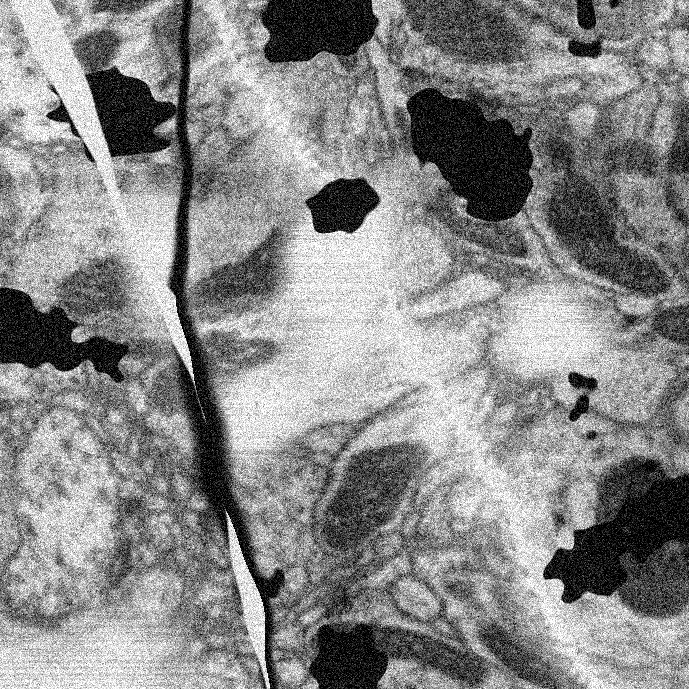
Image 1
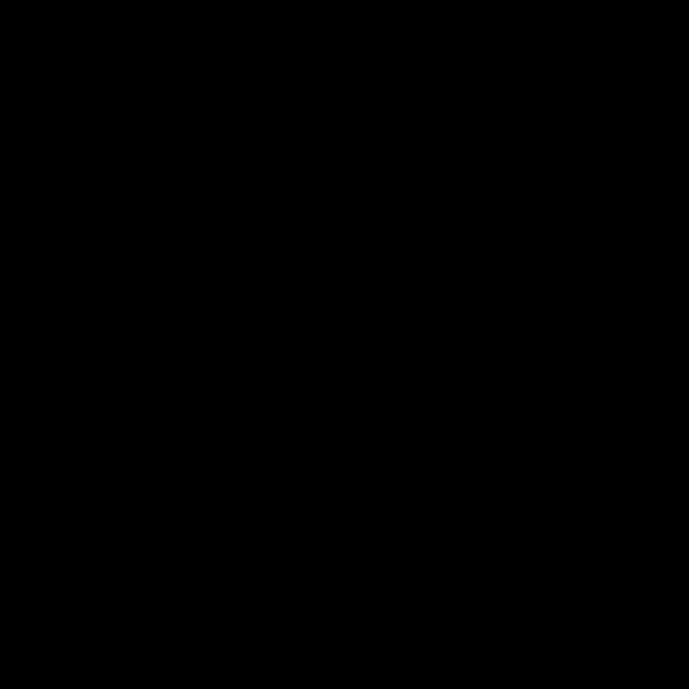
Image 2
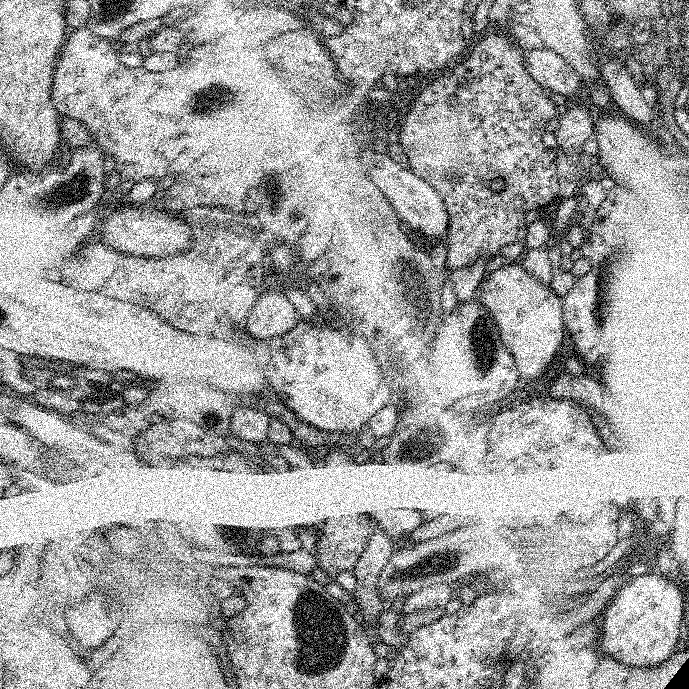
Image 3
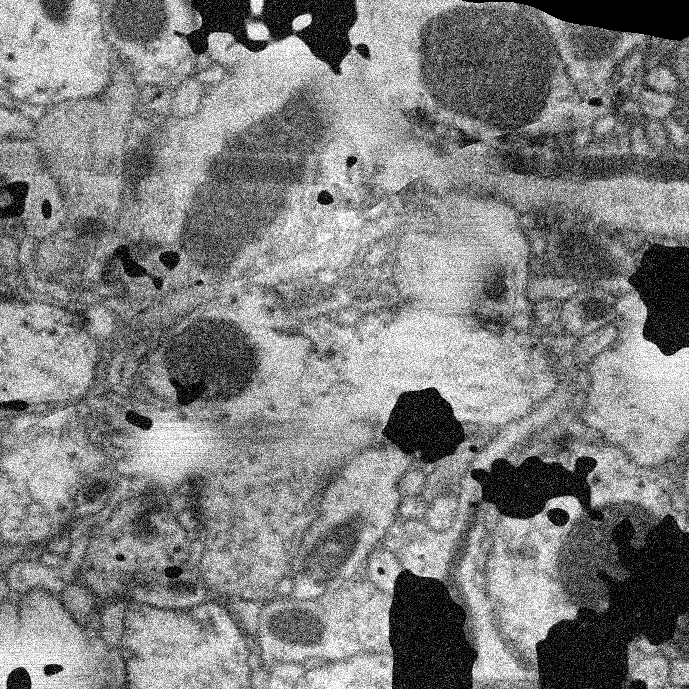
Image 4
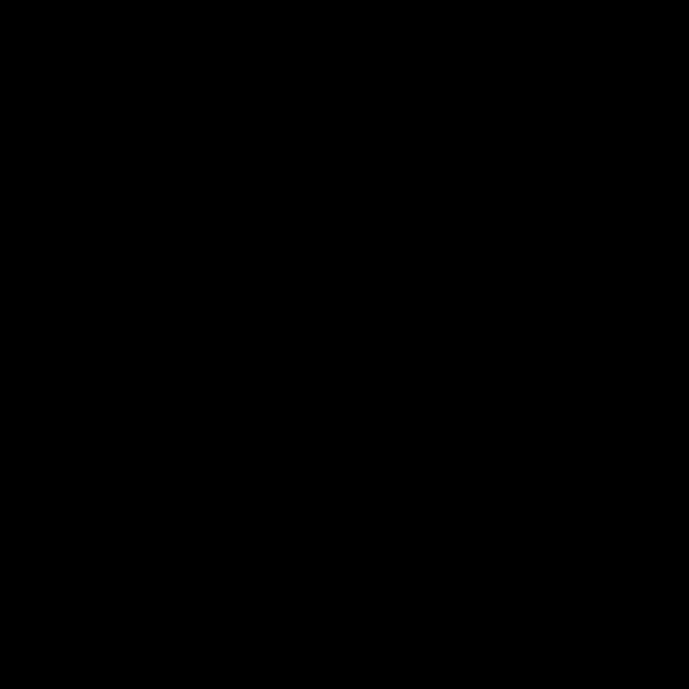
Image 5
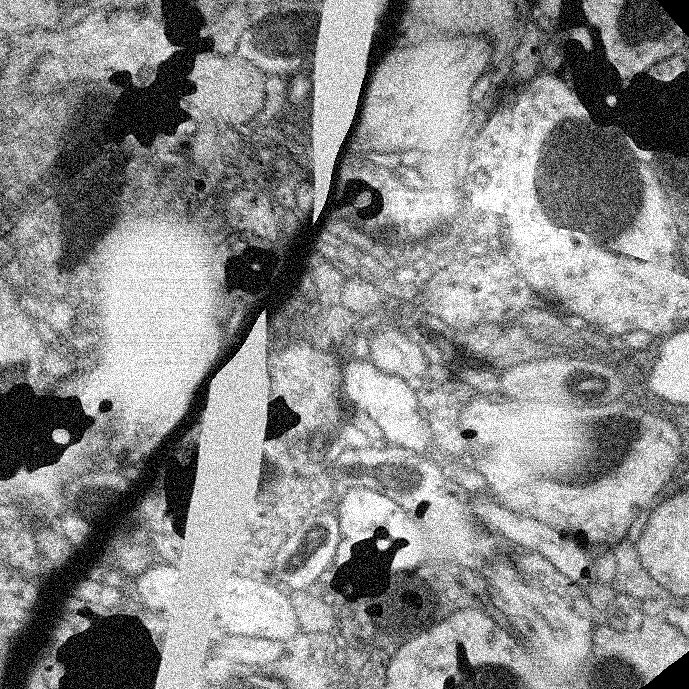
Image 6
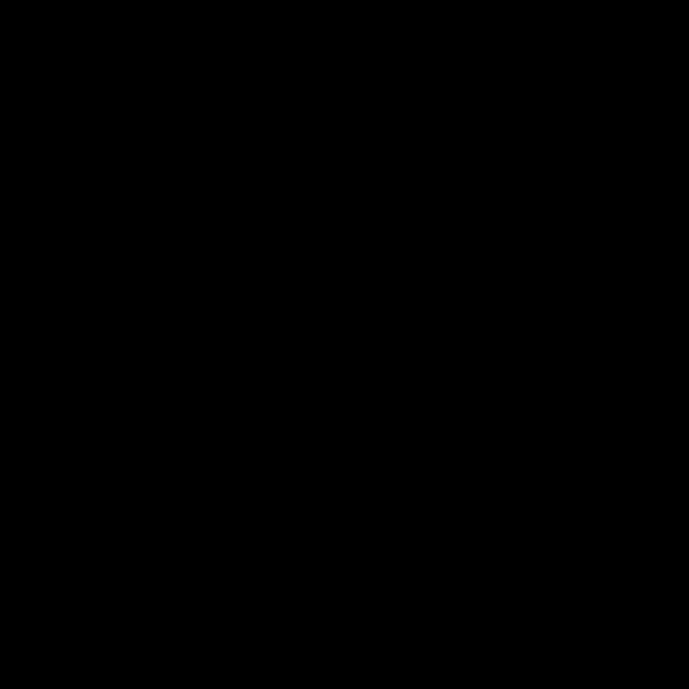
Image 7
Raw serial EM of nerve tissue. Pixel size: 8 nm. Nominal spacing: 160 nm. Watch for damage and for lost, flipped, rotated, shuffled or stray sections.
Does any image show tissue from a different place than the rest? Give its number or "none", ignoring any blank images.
3

